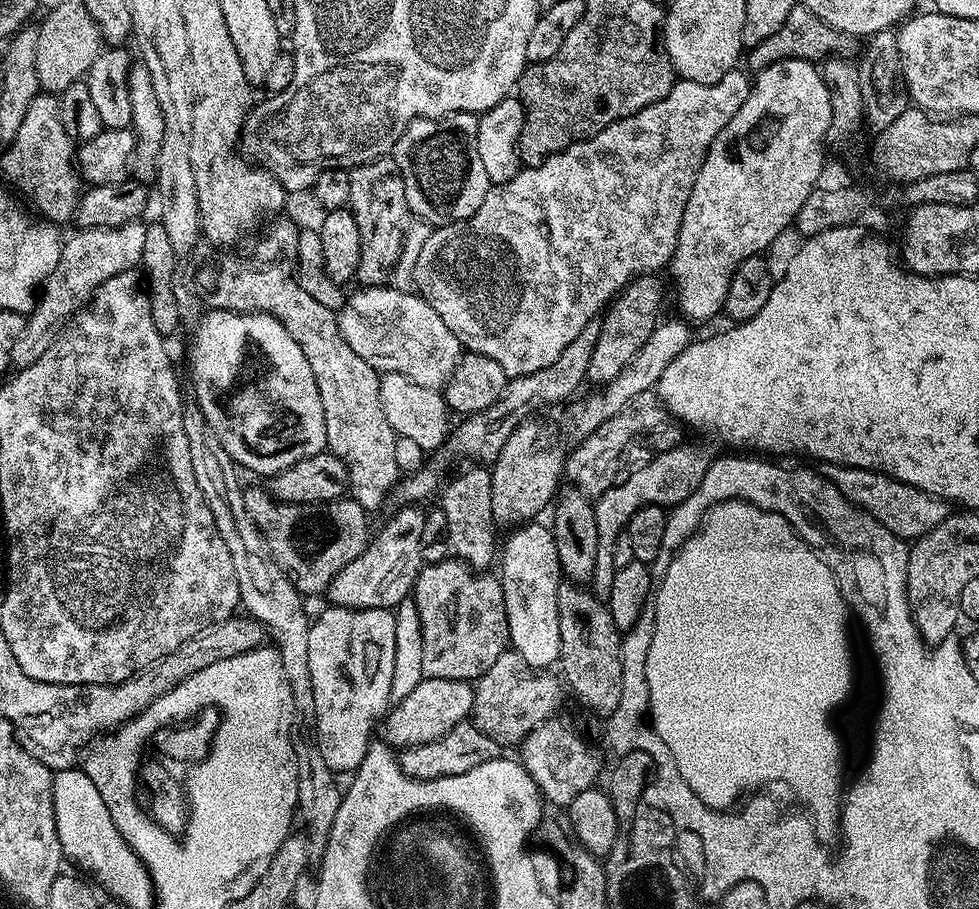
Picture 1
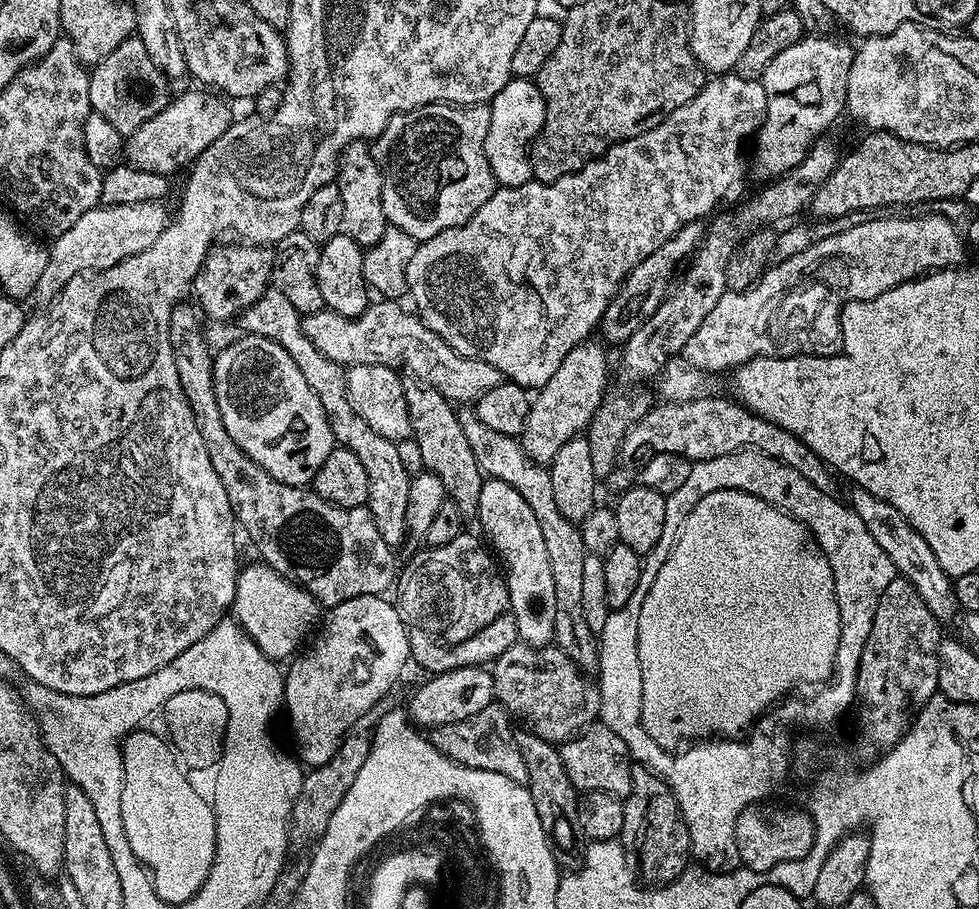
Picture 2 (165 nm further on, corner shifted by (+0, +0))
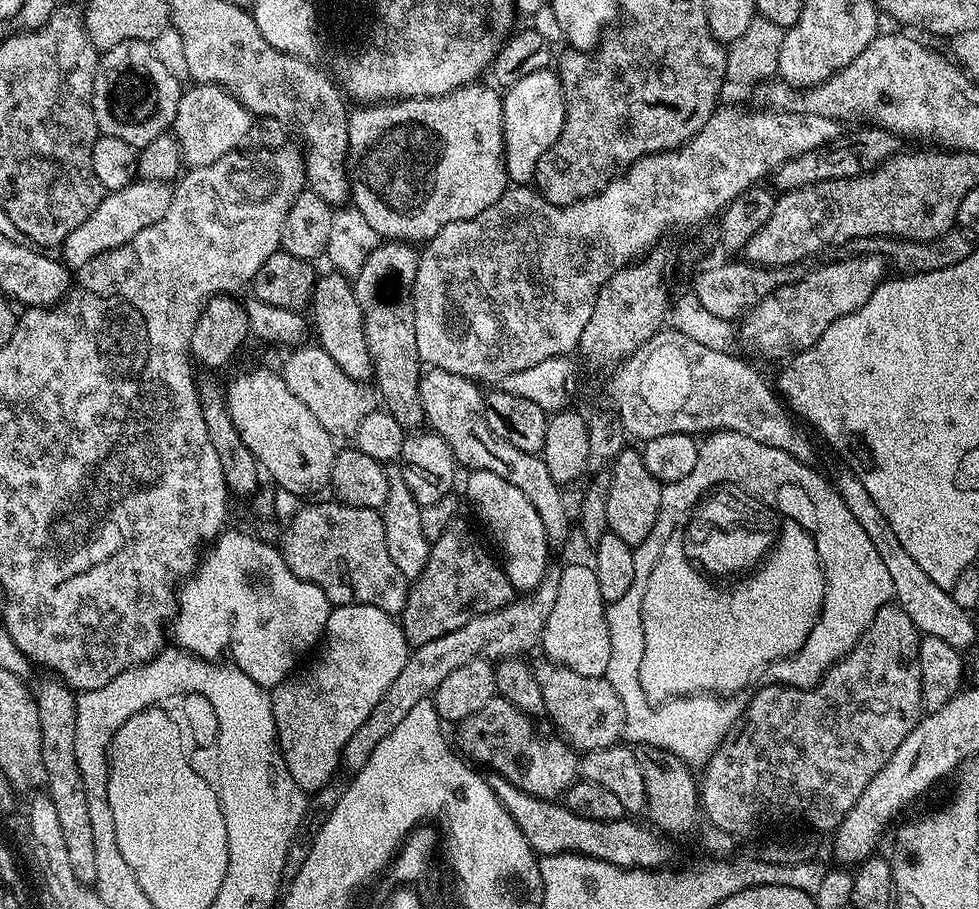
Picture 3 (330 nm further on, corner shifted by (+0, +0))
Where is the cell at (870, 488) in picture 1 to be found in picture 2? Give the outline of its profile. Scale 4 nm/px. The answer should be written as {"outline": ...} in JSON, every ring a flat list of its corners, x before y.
{"outline":[[705,394,699,400,687,400,681,404,657,403,625,434,619,452,631,455,635,447,645,442,652,445,653,453,683,458,689,462,722,458,722,454,734,454,745,450,761,452,770,458,778,458,778,462,798,470,798,474,802,474,806,482,814,482,818,490,833,491,833,469,829,468,818,454,810,451,806,442,790,434,790,430,782,430,782,426,754,414,743,404,732,400,727,400,724,396]]}

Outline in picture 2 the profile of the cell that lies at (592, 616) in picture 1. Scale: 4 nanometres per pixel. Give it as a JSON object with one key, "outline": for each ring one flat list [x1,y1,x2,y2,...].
{"outline":[[461,411,459,417,462,431,466,433,466,442,470,442,470,451,474,453,474,462,478,462,480,471,485,477,514,486,514,490,526,498,526,506,534,510,534,518,538,518,538,526,542,529,542,539,546,541,550,574,554,574,555,643,579,666,581,672,595,673,600,667,598,636,586,622,582,606,582,566,586,551,579,527,573,520,566,518,566,514,558,510,558,502,554,502,554,486,550,486,548,468,529,458,517,437,490,430,486,422,476,417,475,411]]}

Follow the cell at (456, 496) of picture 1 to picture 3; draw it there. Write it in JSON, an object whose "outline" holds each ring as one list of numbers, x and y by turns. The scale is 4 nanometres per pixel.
{"outline":[[408,242,383,243,354,278,366,330,366,346,372,359,375,391,382,397,383,407,406,430,419,429,425,423,420,401,422,361,418,354,412,301,418,252,412,248,415,247]]}

